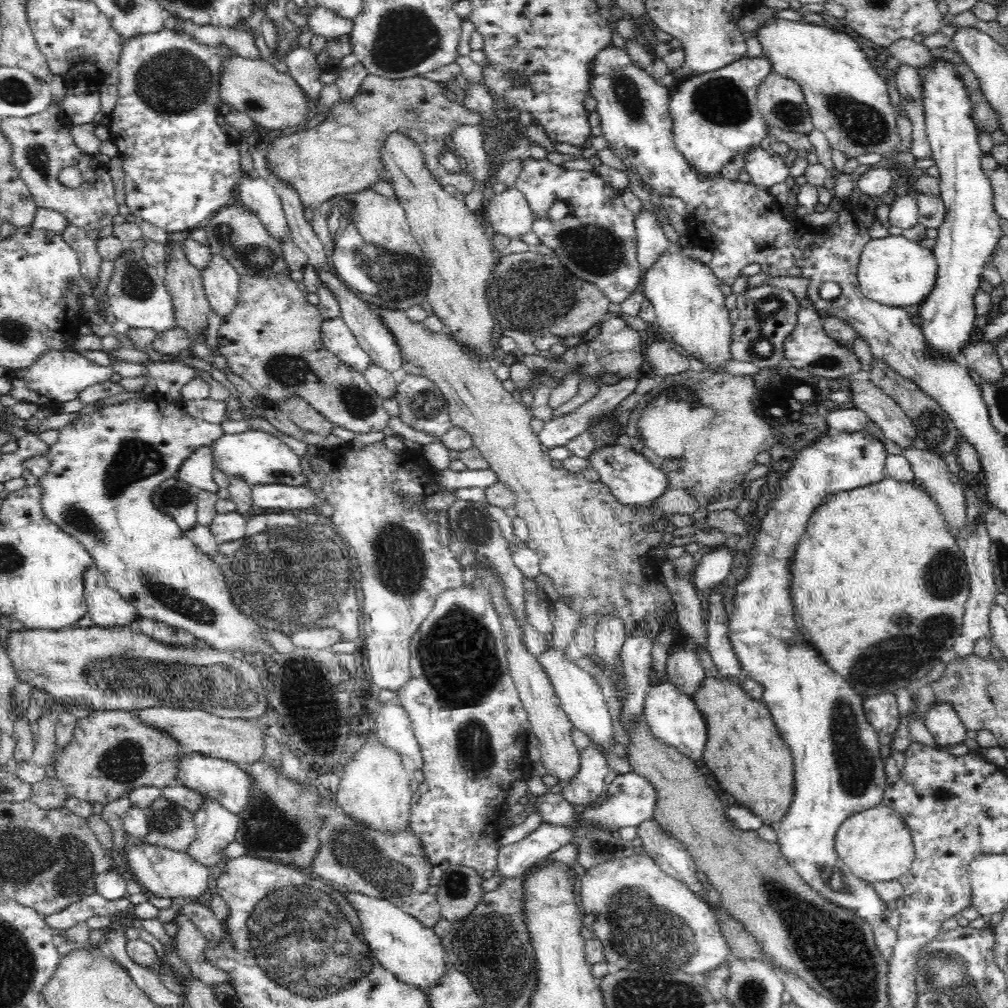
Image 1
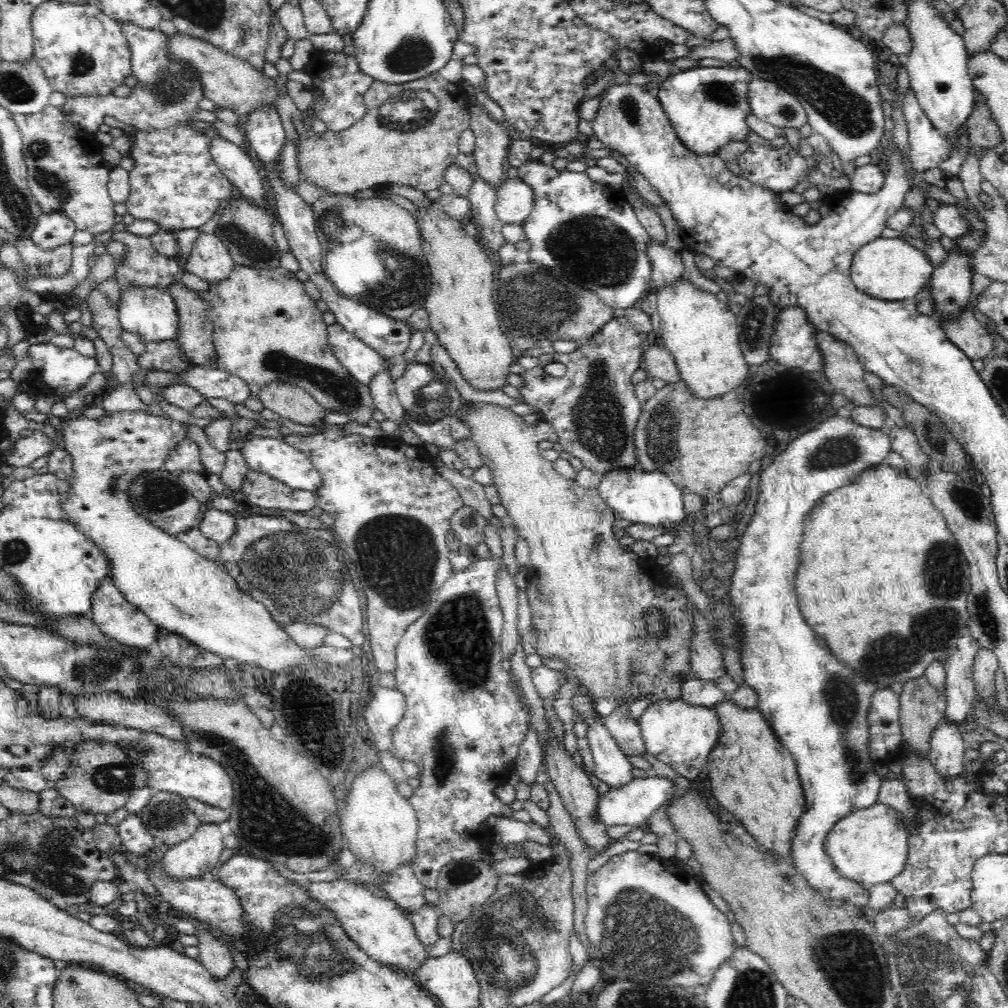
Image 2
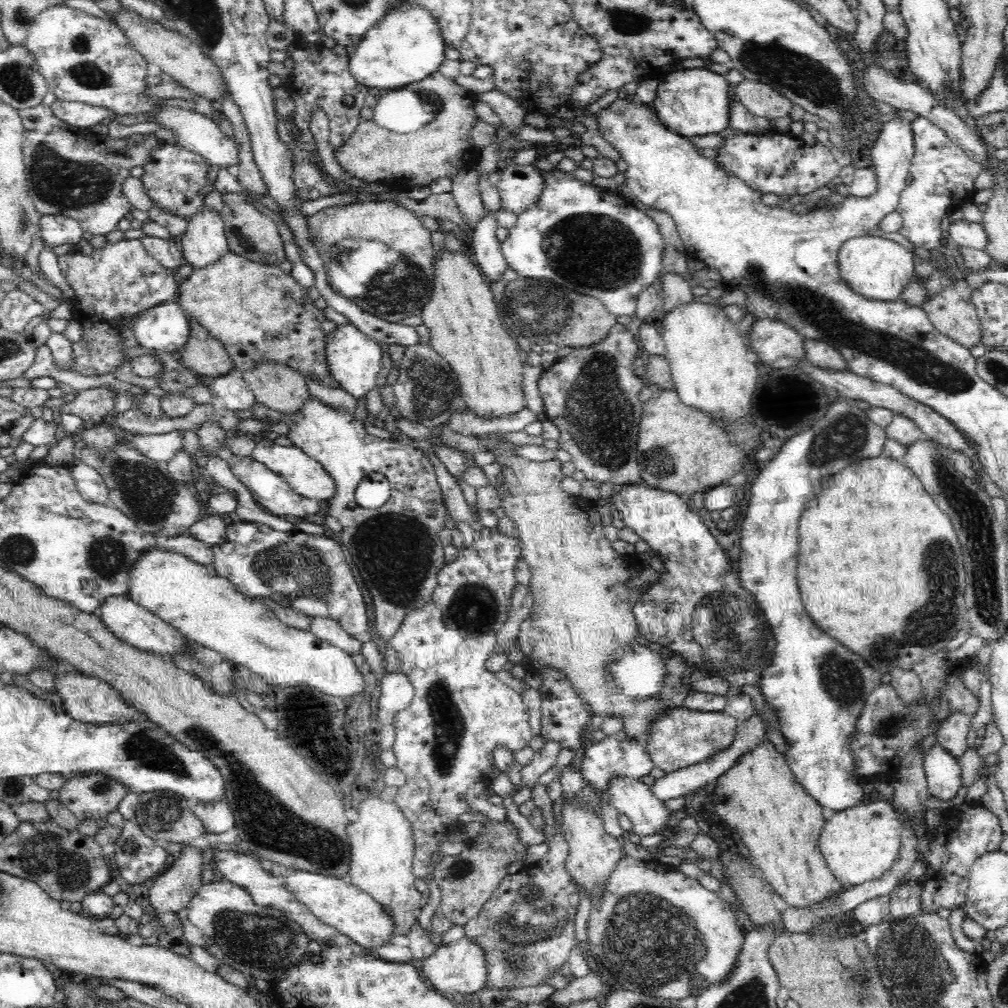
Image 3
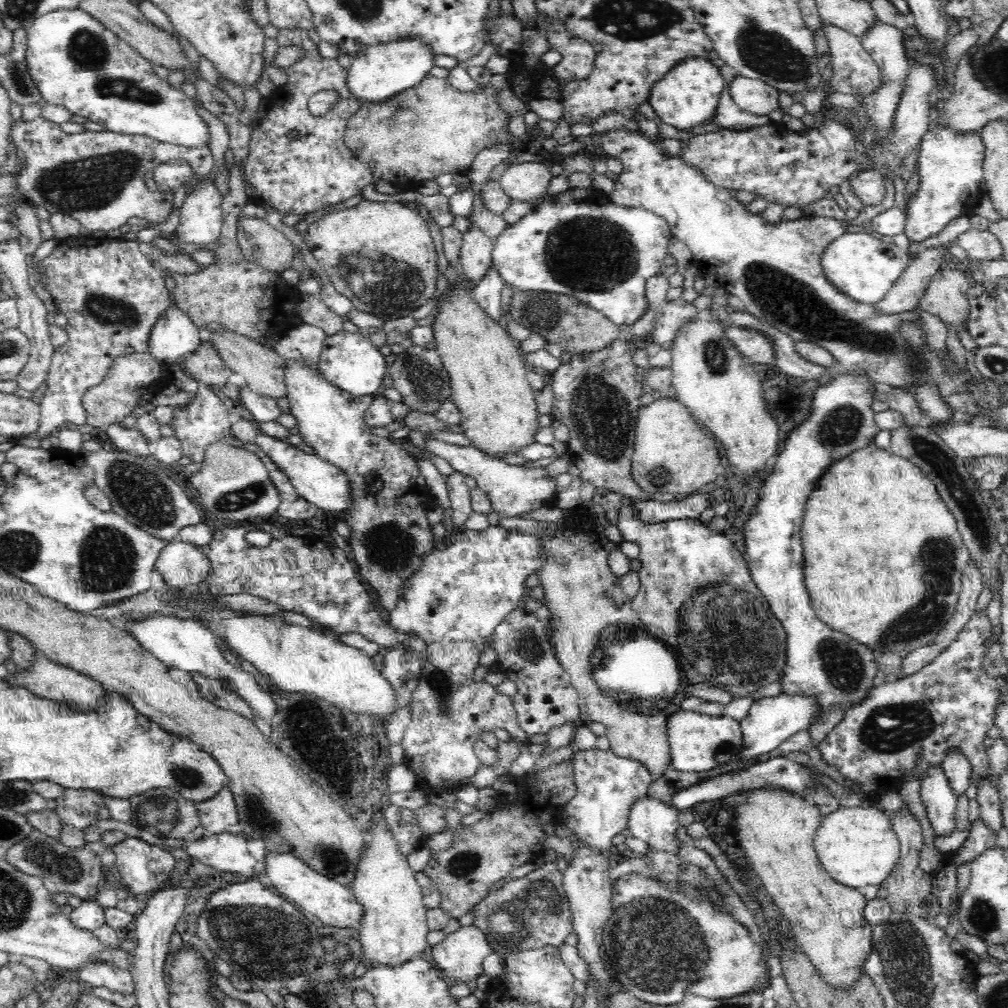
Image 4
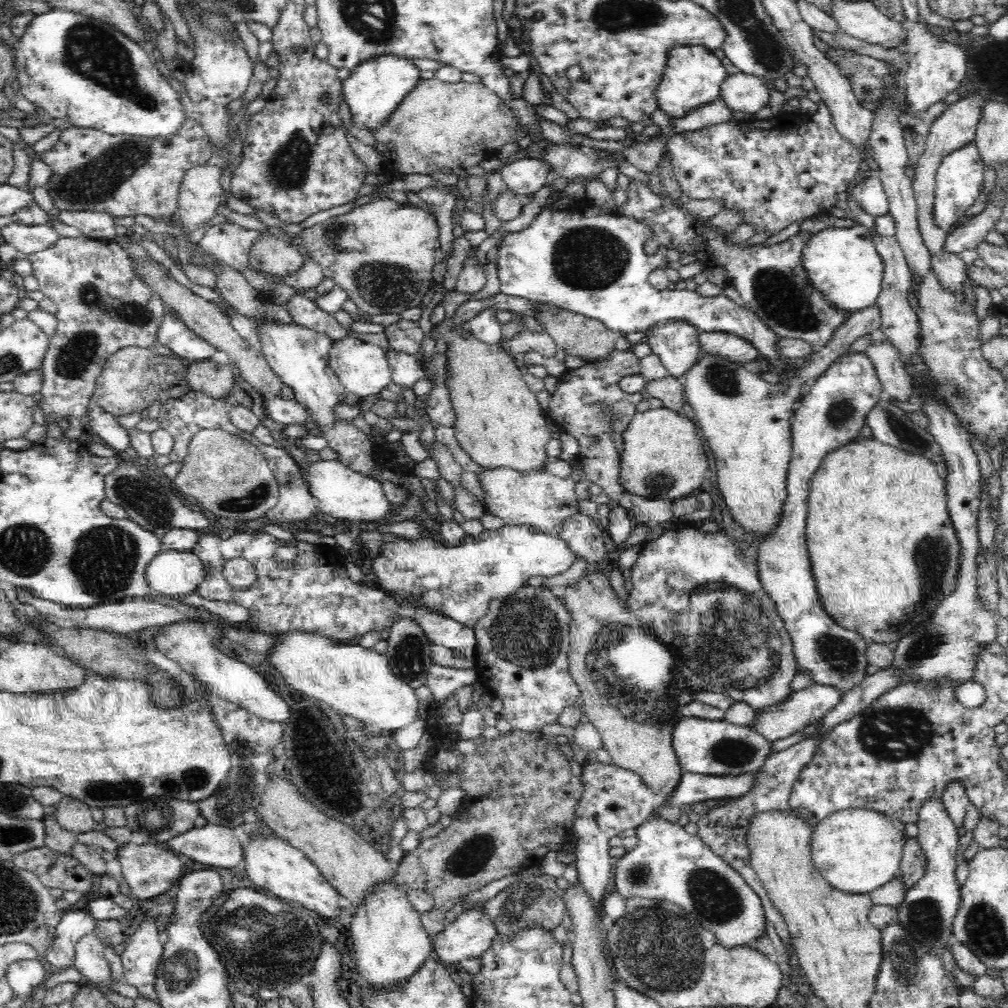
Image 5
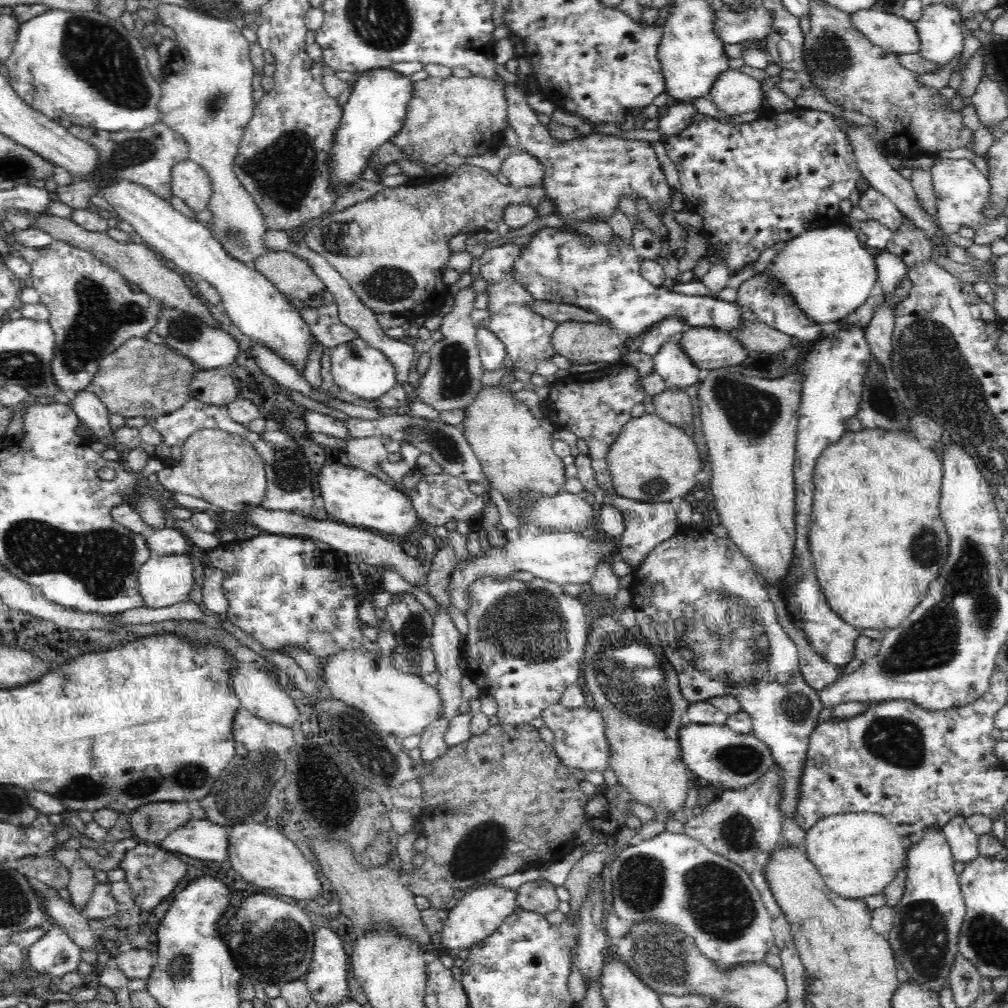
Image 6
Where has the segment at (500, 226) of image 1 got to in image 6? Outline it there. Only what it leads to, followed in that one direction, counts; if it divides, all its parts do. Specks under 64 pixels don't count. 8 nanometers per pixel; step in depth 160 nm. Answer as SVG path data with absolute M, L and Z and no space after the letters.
M522 150L518 154L510 154L502 162L501 174L512 186L530 187L542 183L545 168L537 158Z

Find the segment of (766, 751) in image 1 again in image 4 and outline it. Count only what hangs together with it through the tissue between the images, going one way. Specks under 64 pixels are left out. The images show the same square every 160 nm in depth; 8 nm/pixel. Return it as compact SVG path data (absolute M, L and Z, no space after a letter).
M780 788L745 792L734 799L742 799L734 809L740 846L759 875L762 885L766 887L766 891L783 913L786 926L792 926L798 940L797 946L804 950L803 954L810 959L811 966L818 971L819 978L822 978L822 982L830 986L831 990L843 990L843 992L852 990L860 980L860 972L862 972L860 966L866 962L866 958L872 952L873 927L864 916L868 900L863 892L835 883L819 864L813 840L821 824L821 812L814 804L806 802L800 794Z

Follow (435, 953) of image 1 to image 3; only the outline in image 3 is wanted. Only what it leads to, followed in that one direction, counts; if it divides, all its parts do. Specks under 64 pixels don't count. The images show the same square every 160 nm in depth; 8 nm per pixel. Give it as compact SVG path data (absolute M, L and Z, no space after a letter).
M294 868L288 872L285 886L288 886L288 892L294 896L294 899L302 903L312 915L316 915L325 925L332 926L336 931L351 938L369 953L372 953L372 948L389 941L393 929L390 916L385 914L382 906L375 903L366 892L354 887L349 879L338 879L335 876Z

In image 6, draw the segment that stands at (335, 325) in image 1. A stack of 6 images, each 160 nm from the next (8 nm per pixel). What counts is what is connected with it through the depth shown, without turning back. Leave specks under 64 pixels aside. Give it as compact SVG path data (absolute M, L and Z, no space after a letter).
M360 338L329 350L329 357L333 384L348 390L350 394L360 399L375 401L398 383L395 368L385 353L372 345L368 345Z

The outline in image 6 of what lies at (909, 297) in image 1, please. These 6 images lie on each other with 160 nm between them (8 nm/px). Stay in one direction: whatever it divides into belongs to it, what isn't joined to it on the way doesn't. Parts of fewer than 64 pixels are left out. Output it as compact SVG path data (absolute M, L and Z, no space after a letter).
M831 223L791 237L772 262L773 280L789 293L812 323L839 322L862 306L877 282L877 263L858 231Z

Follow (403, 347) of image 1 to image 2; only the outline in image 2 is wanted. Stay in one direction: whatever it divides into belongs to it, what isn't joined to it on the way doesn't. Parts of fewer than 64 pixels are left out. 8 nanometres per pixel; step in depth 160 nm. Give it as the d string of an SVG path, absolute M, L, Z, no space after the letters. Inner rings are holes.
M463 400L462 405L474 405L475 410L466 412L459 419L467 423L471 430L471 439L476 444L481 454L483 464L486 465L492 473L492 482L498 487L500 493L501 504L505 506L508 516L513 520L513 524L517 528L518 535L524 537L530 548L529 557L531 565L529 575L527 577L526 592L531 606L531 622L532 631L536 633L536 652L544 658L562 658L566 662L570 662L570 669L580 681L580 686L584 688L587 696L592 698L602 698L602 696L616 696L618 700L622 700L620 696L626 692L632 694L634 700L638 700L640 695L650 697L650 703L658 703L662 699L678 699L681 695L682 683L685 682L687 674L691 666L691 648L690 641L693 635L693 624L691 621L691 612L694 611L692 603L686 597L680 586L667 585L667 587L655 587L652 582L653 578L644 574L643 559L631 550L631 547L622 546L618 538L614 535L614 509L607 506L606 501L599 495L599 490L584 488L576 482L576 479L570 479L560 475L555 469L552 462L542 457L538 442L540 440L558 441L558 435L555 428L545 421L540 421L540 426L534 427L526 423L522 417L513 414L510 410L496 404L483 404L474 402L466 402ZM647 607L660 608L664 611L664 615L668 617L668 635L662 639L651 638L643 628L642 612Z

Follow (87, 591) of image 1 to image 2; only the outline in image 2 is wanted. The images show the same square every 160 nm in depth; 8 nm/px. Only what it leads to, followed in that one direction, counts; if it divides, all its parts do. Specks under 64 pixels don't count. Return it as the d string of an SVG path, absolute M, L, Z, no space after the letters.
M106 578L97 588L91 610L94 624L102 631L102 634L128 647L147 649L150 644L154 644L160 638L160 626L155 625L137 606L130 604L124 594L114 586L112 578Z

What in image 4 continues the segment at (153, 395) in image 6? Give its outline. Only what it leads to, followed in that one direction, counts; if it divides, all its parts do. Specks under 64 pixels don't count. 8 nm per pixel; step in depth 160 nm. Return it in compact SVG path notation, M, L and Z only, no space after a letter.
M140 352L118 356L116 360L112 360L106 376L103 376L97 385L89 388L82 396L82 405L85 406L86 410L85 423L94 427L121 422L127 415L131 415L140 402L140 398L134 398L132 392L140 390L140 388L154 392L154 388L150 388L150 386L169 382L171 373L168 367L165 363L156 360L151 354L140 354Z

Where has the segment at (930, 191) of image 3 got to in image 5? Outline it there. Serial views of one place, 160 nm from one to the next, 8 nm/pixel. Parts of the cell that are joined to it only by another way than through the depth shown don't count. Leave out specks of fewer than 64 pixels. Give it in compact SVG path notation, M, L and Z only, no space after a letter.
M974 142L958 148L942 159L937 166L934 187L933 213L936 216L936 223L946 231L957 221L964 219L964 212L974 204L978 198L978 191L982 186L984 163L979 155L978 147Z

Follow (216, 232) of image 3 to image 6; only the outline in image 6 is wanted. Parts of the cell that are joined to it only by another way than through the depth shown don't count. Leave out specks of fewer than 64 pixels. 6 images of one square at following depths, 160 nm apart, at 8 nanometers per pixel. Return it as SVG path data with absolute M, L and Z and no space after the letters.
M188 159L171 168L171 189L190 210L202 212L210 200L211 188L206 171L198 163Z

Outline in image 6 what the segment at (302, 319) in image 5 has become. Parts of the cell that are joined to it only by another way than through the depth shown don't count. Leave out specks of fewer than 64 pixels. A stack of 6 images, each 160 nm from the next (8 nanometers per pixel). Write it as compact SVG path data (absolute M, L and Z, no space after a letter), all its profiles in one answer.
M335 303L320 308L302 308L299 312L309 325L312 335L327 351L360 338L352 329L342 324Z

